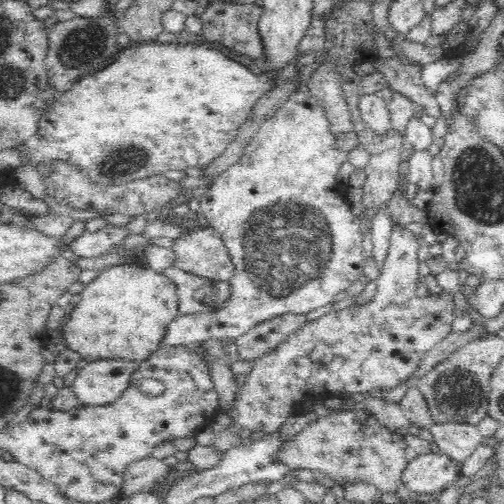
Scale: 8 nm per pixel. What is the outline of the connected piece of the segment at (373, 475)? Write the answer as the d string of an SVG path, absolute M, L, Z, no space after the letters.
M352 410L352 412L336 412L328 417L313 419L298 434L290 437L284 443L278 457L292 469L304 468L306 470L319 470L322 474L330 476L343 486L348 484L362 484L362 482L375 487L380 494L400 493L402 474L409 463L404 450L408 447L404 435L392 432L384 426L377 418L367 411Z

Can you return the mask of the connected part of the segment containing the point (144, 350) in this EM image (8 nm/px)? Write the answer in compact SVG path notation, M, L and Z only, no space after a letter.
M140 258L138 262L126 261L123 264L112 265L111 267L104 268L94 280L85 285L84 289L79 294L78 304L70 312L67 312L67 322L63 326L63 337L64 340L66 340L68 348L77 351L82 356L83 363L107 359L110 357L132 357L132 359L136 359L137 361L143 361L147 356L150 356L151 352L154 352L159 347L159 340L165 333L166 327L178 316L180 316L179 298L174 281L168 277L166 273L163 271L156 271L156 269L150 266L148 262Z

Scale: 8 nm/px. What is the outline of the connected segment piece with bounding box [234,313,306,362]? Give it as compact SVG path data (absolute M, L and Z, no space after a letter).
M284 314L263 320L236 337L236 361L253 362L263 354L276 348L288 335L305 322L305 316Z

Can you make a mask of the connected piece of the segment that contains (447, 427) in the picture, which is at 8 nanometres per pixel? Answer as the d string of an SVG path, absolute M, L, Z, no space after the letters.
M433 421L429 429L440 452L459 462L466 460L483 439L477 425L468 423Z

